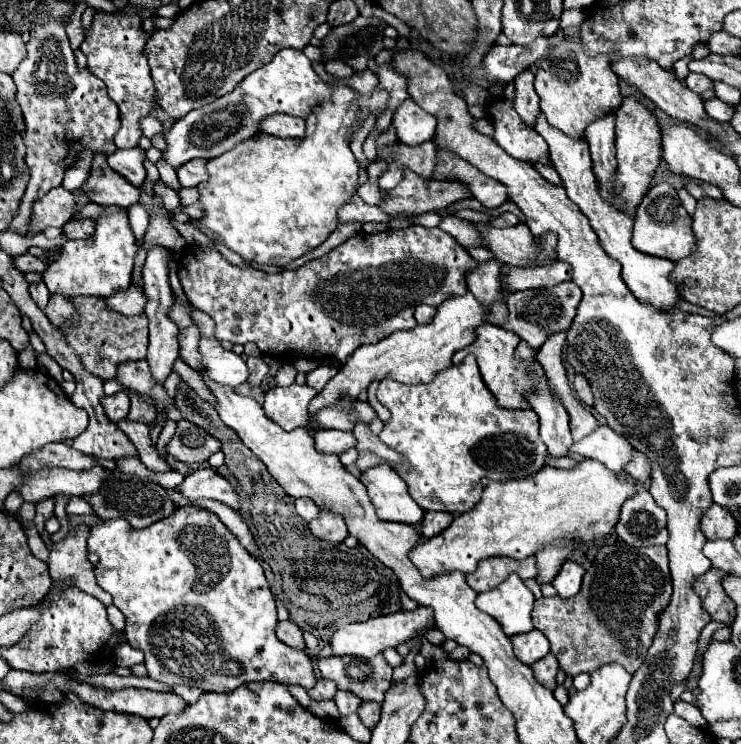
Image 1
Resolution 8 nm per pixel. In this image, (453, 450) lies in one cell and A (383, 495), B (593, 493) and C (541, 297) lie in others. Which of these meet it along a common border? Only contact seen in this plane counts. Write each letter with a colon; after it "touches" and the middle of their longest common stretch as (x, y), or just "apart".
A: touches (408, 489)
B: touches (498, 481)
C: apart

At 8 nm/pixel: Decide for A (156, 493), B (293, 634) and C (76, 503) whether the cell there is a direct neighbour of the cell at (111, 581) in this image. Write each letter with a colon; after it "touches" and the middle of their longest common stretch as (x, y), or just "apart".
A: touches (129, 523)
B: touches (285, 643)
C: touches (85, 514)

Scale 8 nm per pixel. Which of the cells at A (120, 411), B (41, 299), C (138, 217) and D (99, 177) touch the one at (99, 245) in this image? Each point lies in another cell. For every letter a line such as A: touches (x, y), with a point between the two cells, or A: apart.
A: apart
B: touches (46, 286)
C: touches (130, 226)
D: touches (116, 205)

